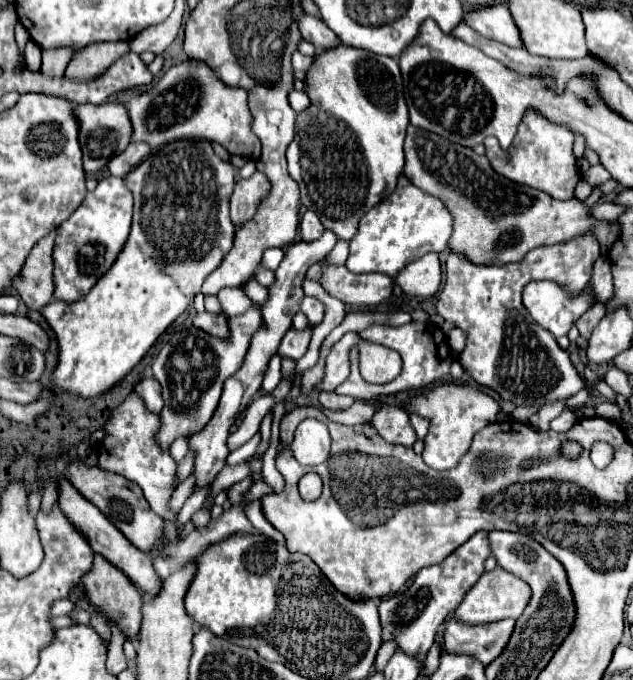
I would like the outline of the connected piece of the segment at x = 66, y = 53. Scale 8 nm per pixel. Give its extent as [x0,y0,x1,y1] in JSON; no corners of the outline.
[41,49,71,75]

